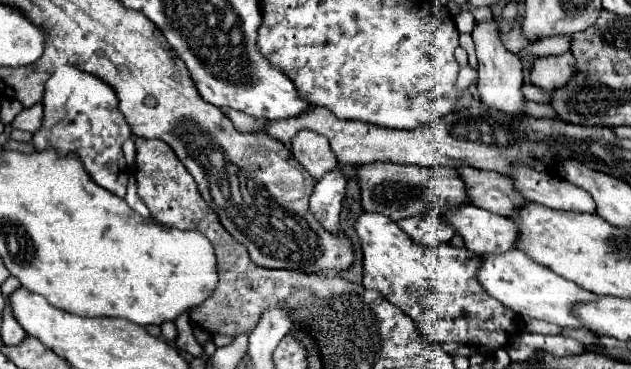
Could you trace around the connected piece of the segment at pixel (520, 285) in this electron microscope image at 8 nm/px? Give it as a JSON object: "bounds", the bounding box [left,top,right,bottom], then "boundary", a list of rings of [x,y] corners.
{"bounds":[476,249,596,327],"boundary":[[[518,249],[506,251],[506,255],[486,255],[476,271],[476,279],[490,297],[516,311],[516,315],[550,321],[560,327],[582,327],[582,321],[570,313],[570,307],[574,303],[590,301],[596,297],[594,293],[584,291],[576,283],[556,275],[548,267],[534,263]]]}

